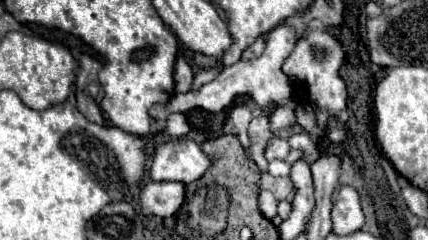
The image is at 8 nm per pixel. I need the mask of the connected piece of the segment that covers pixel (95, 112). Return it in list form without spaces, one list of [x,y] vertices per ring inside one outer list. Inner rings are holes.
[[[78,92],[76,94],[76,100],[78,100],[78,110],[80,110],[80,114],[86,118],[86,120],[90,120],[90,122],[94,122],[94,124],[98,124],[98,126],[104,126],[104,116],[102,116],[102,110],[98,108],[98,104],[90,98],[90,96],[86,96],[86,94],[82,94],[82,92]]]

